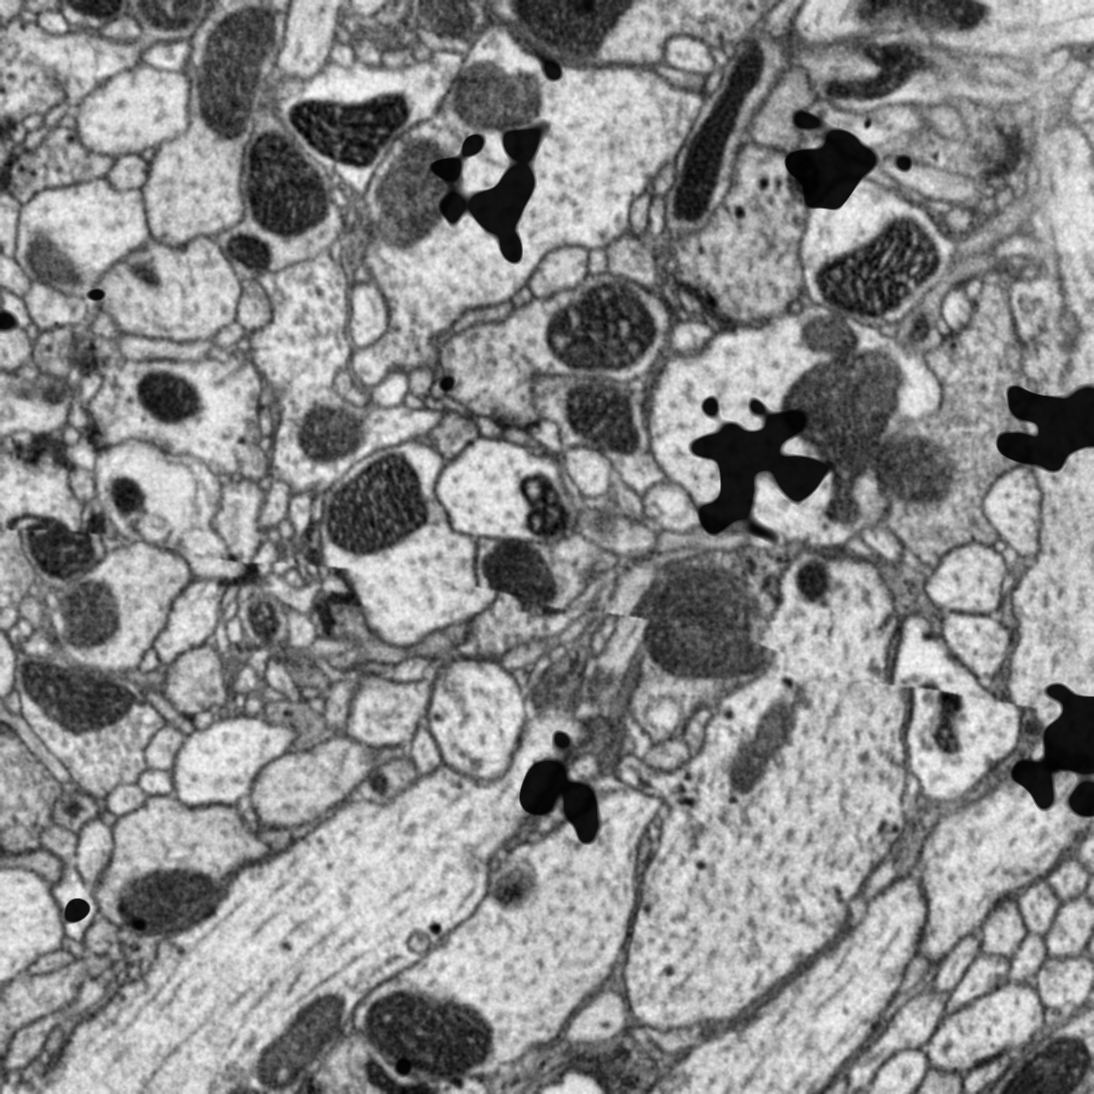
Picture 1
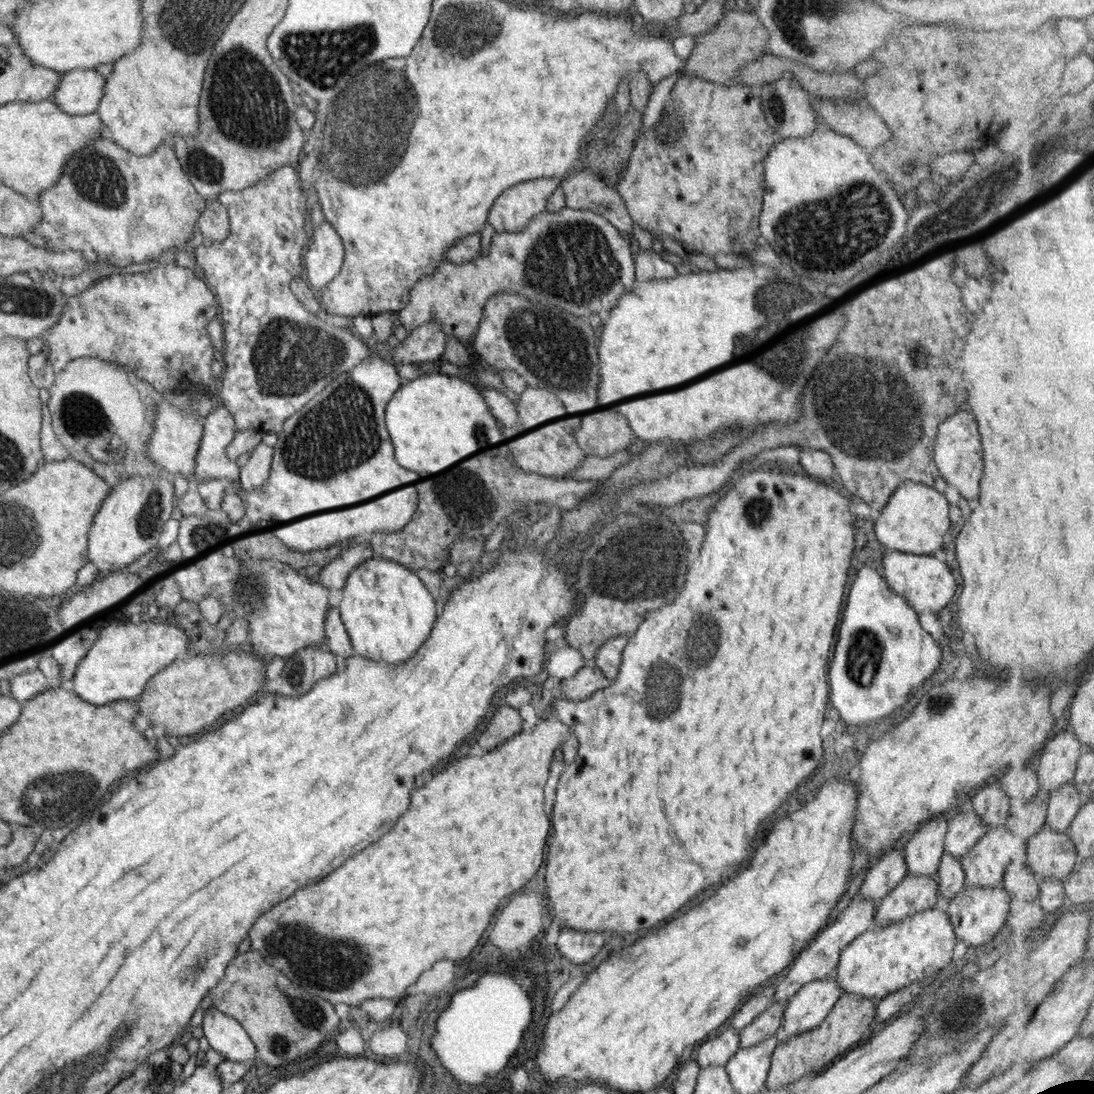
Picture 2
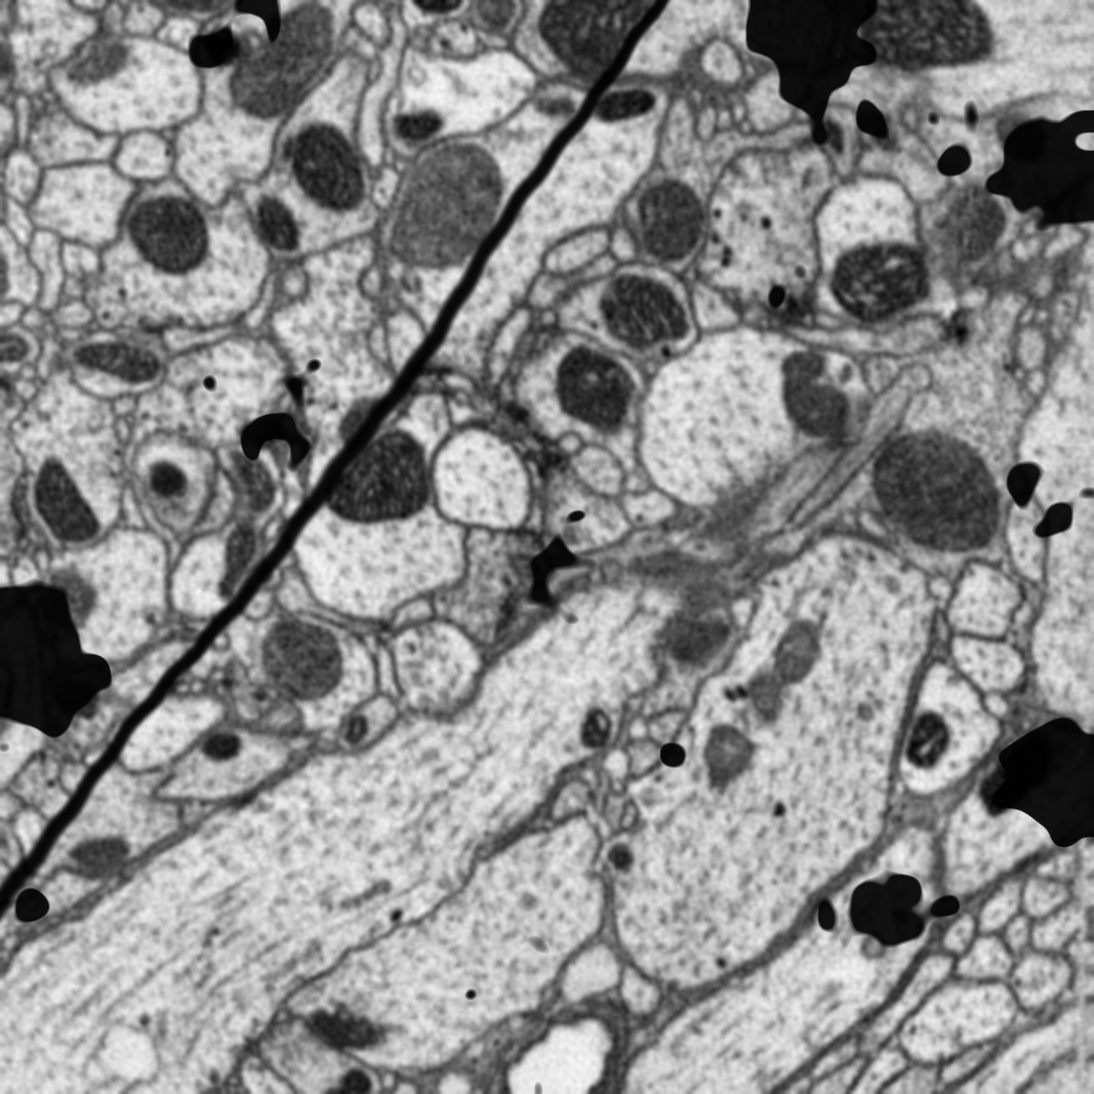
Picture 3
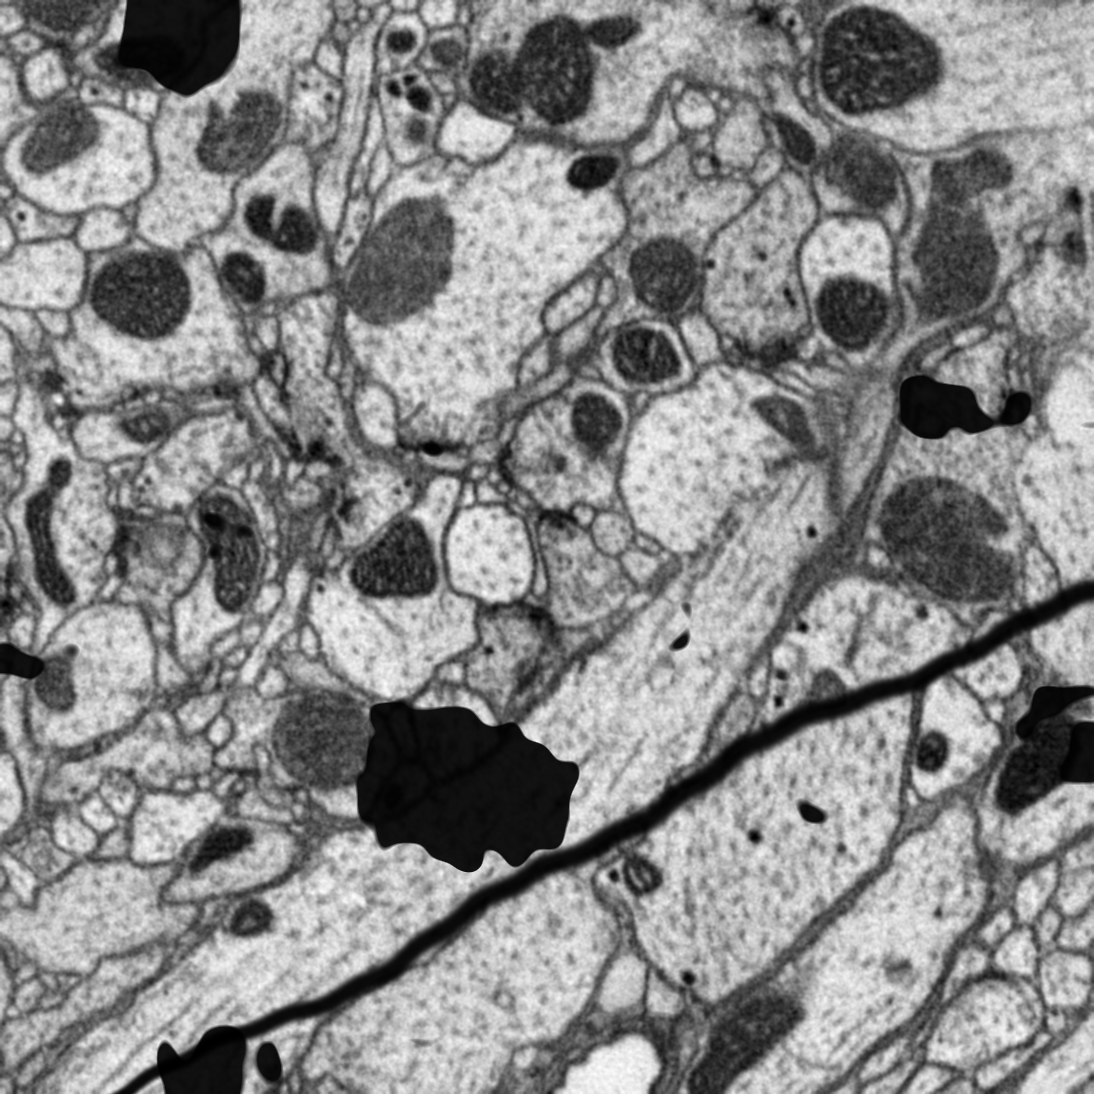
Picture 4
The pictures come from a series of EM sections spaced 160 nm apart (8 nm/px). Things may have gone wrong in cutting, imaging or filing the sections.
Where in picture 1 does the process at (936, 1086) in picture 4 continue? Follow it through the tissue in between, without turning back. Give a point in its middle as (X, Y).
(902, 1074)

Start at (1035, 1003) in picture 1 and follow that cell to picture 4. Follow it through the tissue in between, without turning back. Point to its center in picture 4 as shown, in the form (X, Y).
(992, 1015)

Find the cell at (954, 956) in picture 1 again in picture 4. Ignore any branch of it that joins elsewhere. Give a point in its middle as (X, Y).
(990, 935)

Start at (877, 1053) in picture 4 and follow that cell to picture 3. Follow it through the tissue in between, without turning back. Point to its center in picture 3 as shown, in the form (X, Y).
(830, 1061)

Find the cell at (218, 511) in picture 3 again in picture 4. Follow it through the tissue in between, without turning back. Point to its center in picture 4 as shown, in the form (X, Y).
(146, 583)

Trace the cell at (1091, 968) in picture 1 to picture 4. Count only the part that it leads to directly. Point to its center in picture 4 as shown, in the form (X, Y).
(1066, 980)

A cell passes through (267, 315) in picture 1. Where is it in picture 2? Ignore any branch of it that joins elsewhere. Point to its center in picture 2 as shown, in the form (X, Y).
(214, 222)

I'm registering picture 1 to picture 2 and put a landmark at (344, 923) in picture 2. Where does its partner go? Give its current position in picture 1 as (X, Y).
(433, 1005)

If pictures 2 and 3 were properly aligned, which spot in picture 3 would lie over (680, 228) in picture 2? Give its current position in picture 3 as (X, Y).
(749, 289)

